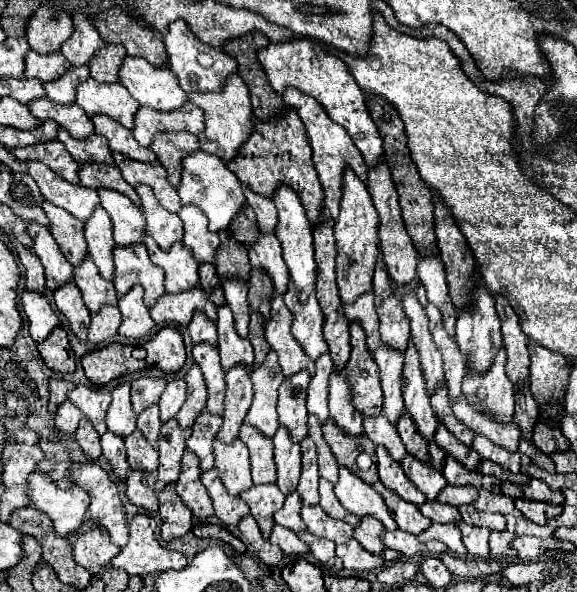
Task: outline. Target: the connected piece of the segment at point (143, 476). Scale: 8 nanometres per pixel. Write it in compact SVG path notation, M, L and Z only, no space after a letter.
M130 471L126 477L126 495L134 505L140 505L152 513L158 511L158 497L152 489L152 483L148 481L146 471Z

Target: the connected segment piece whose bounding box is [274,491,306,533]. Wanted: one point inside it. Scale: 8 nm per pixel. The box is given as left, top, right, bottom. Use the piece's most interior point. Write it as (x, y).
(289, 516)

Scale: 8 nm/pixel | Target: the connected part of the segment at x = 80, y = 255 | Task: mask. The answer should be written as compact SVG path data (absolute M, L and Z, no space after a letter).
M42 201L44 213L50 219L50 233L60 245L66 261L70 265L78 265L86 257L86 239L84 239L84 223L70 215L68 211L56 207L54 203Z

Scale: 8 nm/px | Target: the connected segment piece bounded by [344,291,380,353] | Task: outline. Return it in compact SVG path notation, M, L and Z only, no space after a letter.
M368 291L368 293L360 295L354 303L344 303L344 313L348 315L350 321L358 321L362 325L362 329L366 331L366 337L368 337L370 353L374 353L376 347L380 345L380 329L378 329L374 293Z

